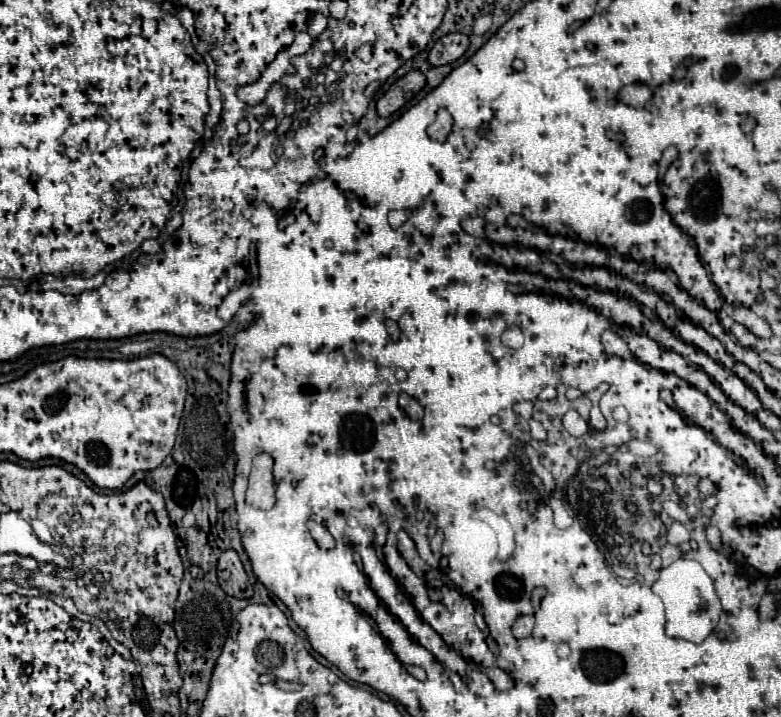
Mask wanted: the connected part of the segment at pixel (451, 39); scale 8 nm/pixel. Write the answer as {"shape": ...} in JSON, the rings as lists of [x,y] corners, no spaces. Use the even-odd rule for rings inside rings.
{"shape":[[[464,33],[444,35],[434,43],[434,47],[432,47],[430,55],[428,55],[428,61],[434,67],[454,63],[456,59],[460,59],[464,55],[468,45],[470,45],[470,41],[468,41],[468,37]]]}

